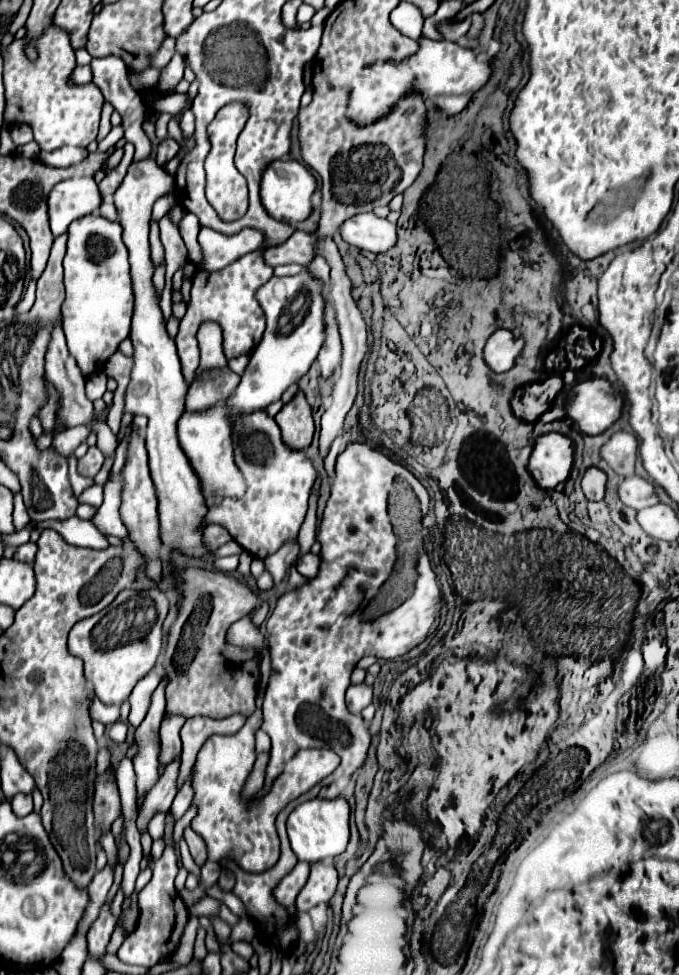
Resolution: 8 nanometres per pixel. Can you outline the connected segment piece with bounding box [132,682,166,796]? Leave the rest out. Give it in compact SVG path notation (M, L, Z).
M164 682L152 694L152 706L144 718L144 722L136 728L136 756L134 756L134 772L136 772L136 792L138 796L146 796L150 788L158 782L158 752L160 752L160 722L164 716L166 700L164 700Z

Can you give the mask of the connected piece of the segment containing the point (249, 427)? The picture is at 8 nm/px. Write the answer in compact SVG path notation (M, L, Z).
M264 410L250 414L232 412L230 420L234 420L234 462L244 476L246 494L212 506L206 518L210 524L226 526L230 536L240 542L244 550L264 560L288 538L298 534L308 510L308 496L316 480L316 468L306 456L306 450L294 450L284 444L276 420Z

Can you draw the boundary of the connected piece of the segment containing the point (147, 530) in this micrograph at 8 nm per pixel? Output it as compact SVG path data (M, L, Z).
M134 434L128 446L128 460L122 470L122 480L124 480L124 492L122 492L122 522L128 526L130 534L128 538L134 540L140 548L140 552L146 558L146 574L152 580L160 580L162 576L162 562L158 556L160 550L160 526L158 526L158 500L156 500L156 490L150 480L150 470L148 470L148 456L144 448L144 438Z

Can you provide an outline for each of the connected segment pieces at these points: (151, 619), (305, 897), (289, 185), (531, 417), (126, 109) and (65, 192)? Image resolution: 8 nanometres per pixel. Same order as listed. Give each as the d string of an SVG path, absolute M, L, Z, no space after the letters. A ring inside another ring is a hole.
M156 586L146 592L122 592L102 612L80 620L70 630L68 650L72 656L84 660L86 680L104 704L122 704L128 700L138 680L154 668L162 650L162 626L168 610L168 598Z
M324 860L324 862L312 864L310 878L298 894L296 908L300 912L308 912L312 906L318 906L322 902L328 904L336 894L336 884L338 884L338 872L332 862Z
M288 158L288 160L274 160L262 174L262 184L260 184L260 198L262 198L262 204L266 208L266 212L280 220L280 222L288 222L292 226L296 226L298 222L306 220L310 214L312 214L312 194L316 192L316 178L312 176L312 172Z
M552 376L544 382L534 382L524 388L518 388L512 398L514 414L526 422L538 420L544 412L552 408L552 402L562 392L562 386L564 386L562 378Z
M108 56L108 58L94 58L92 64L90 64L90 68L92 68L92 82L100 88L104 100L110 102L114 106L114 110L118 110L120 116L122 116L124 138L126 138L126 142L132 142L136 146L134 160L140 162L140 160L146 160L146 158L154 156L156 150L154 150L150 138L146 136L146 132L142 130L142 122L144 122L144 116L146 116L144 114L146 106L144 106L142 96L134 90L134 86L128 80L128 68L126 68L126 64L120 58L116 58L116 56Z
M68 178L56 184L48 196L50 228L54 236L66 234L68 226L98 210L102 204L102 194L94 178Z

